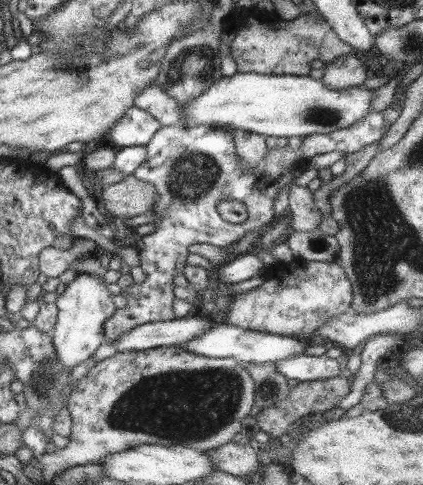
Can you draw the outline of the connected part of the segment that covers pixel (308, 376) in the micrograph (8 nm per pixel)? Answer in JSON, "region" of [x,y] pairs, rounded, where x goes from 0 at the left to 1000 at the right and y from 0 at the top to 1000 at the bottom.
{"region":[[[702,730],[686,738],[650,744],[648,759],[678,784],[707,788],[738,788],[740,784],[771,784],[792,775],[813,773],[801,765],[797,742],[773,734],[721,734]]]}

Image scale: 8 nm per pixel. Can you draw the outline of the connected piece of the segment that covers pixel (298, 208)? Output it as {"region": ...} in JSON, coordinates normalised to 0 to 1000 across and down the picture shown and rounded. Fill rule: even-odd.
{"region":[[[688,377],[678,404],[678,429],[688,441],[683,460],[693,476],[726,478],[749,472],[764,445],[745,425],[730,390]]]}

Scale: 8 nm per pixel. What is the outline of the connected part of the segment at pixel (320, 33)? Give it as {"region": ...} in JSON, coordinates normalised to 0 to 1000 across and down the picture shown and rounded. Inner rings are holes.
{"region":[[[752,25],[709,27],[678,45],[645,45],[641,62],[626,41],[600,41],[591,49],[570,45],[560,58],[539,56],[556,68],[556,76],[541,87],[541,111],[558,132],[558,148],[567,151],[726,157],[735,144],[733,132],[745,122],[759,124],[766,134],[825,113],[844,113],[856,124],[839,99],[797,78]]]}

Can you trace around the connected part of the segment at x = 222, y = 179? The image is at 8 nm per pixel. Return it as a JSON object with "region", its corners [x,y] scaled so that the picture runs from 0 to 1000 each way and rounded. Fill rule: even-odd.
{"region":[[[870,231],[849,249],[787,268],[773,276],[735,276],[714,282],[709,301],[693,311],[674,301],[664,309],[631,309],[626,322],[589,351],[574,351],[570,330],[556,322],[556,301],[544,268],[470,260],[378,258],[343,299],[348,324],[314,353],[314,367],[348,375],[371,396],[362,419],[362,476],[329,489],[338,518],[326,518],[329,553],[343,573],[305,592],[277,596],[296,614],[300,631],[274,637],[239,672],[246,703],[265,709],[286,689],[343,666],[411,660],[409,569],[430,561],[449,503],[499,503],[534,513],[570,495],[579,480],[631,468],[652,447],[645,414],[657,392],[657,369],[674,348],[690,342],[721,348],[714,334],[745,318],[811,313],[813,324],[851,315],[849,309],[891,293],[917,266],[896,231]],[[527,412],[560,412],[584,431],[584,449],[570,462],[532,458],[515,437],[513,421]],[[371,470],[371,472],[366,472]]]}

